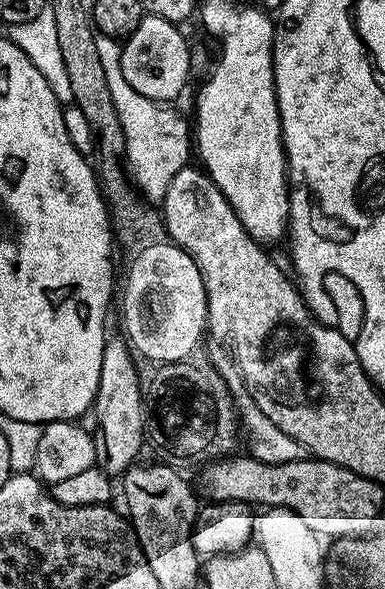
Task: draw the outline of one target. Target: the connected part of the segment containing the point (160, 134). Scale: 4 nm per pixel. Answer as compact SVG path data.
M100 36L97 37L96 43L98 44L98 60L102 60L102 72L106 72L106 84L110 88L110 96L114 98L114 108L118 108L118 120L122 120L122 132L126 136L126 152L124 153L124 157L126 159L127 169L130 171L131 181L134 183L136 189L144 195L145 199L147 199L149 203L163 203L166 192L168 189L170 189L170 180L174 180L174 176L178 176L178 172L182 172L182 168L189 165L190 158L188 158L188 153L192 154L194 150L194 138L190 133L189 119L187 122L187 120L175 110L175 105L165 104L163 102L155 102L146 96L142 96L138 92L134 92L134 88L130 88L130 84L126 80L126 76L122 76L122 56L120 55L122 46L121 43L117 41L117 39Z

